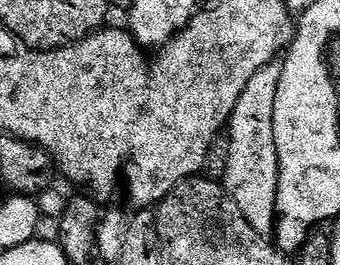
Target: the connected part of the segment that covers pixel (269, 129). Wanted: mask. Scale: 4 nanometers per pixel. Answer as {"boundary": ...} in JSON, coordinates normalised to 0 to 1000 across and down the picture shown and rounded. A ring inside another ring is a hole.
{"boundary":[[[776,245],[738,313],[715,328],[703,389],[674,438],[674,581],[662,592],[662,668],[656,694],[674,747],[694,766],[703,796],[762,872],[762,887],[791,894],[815,842],[815,709],[821,706],[821,570],[809,570],[809,343],[821,343],[826,245]]]}

